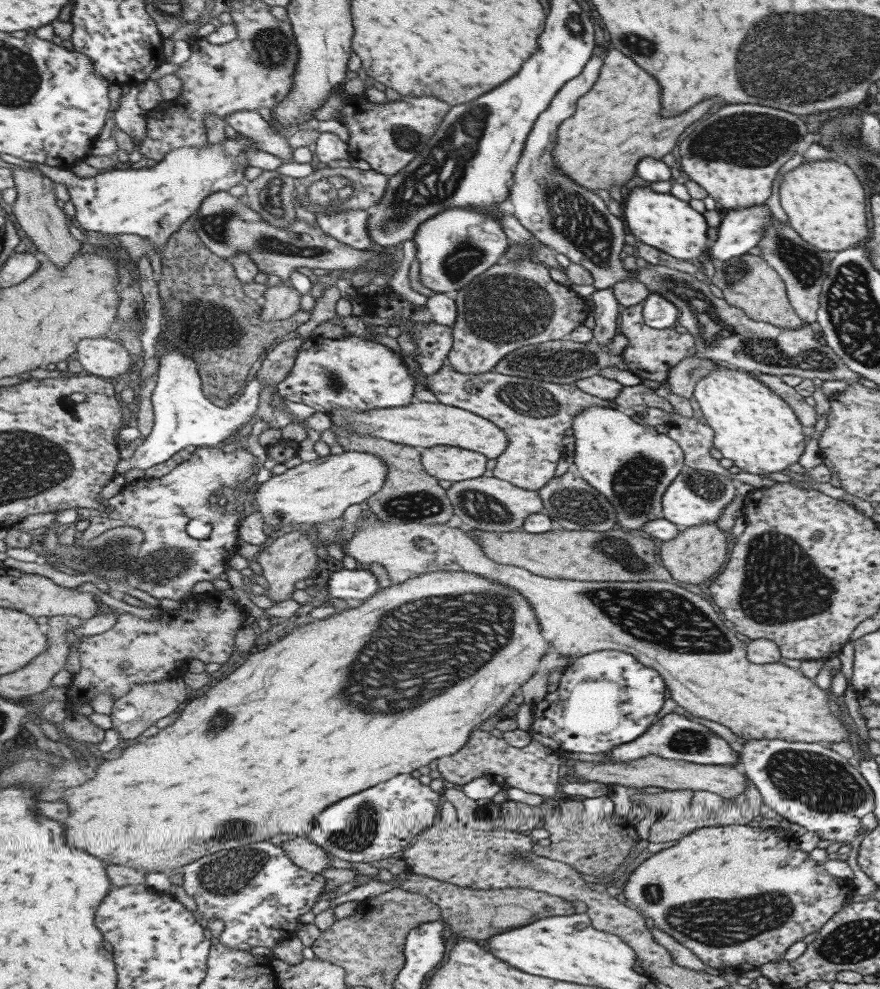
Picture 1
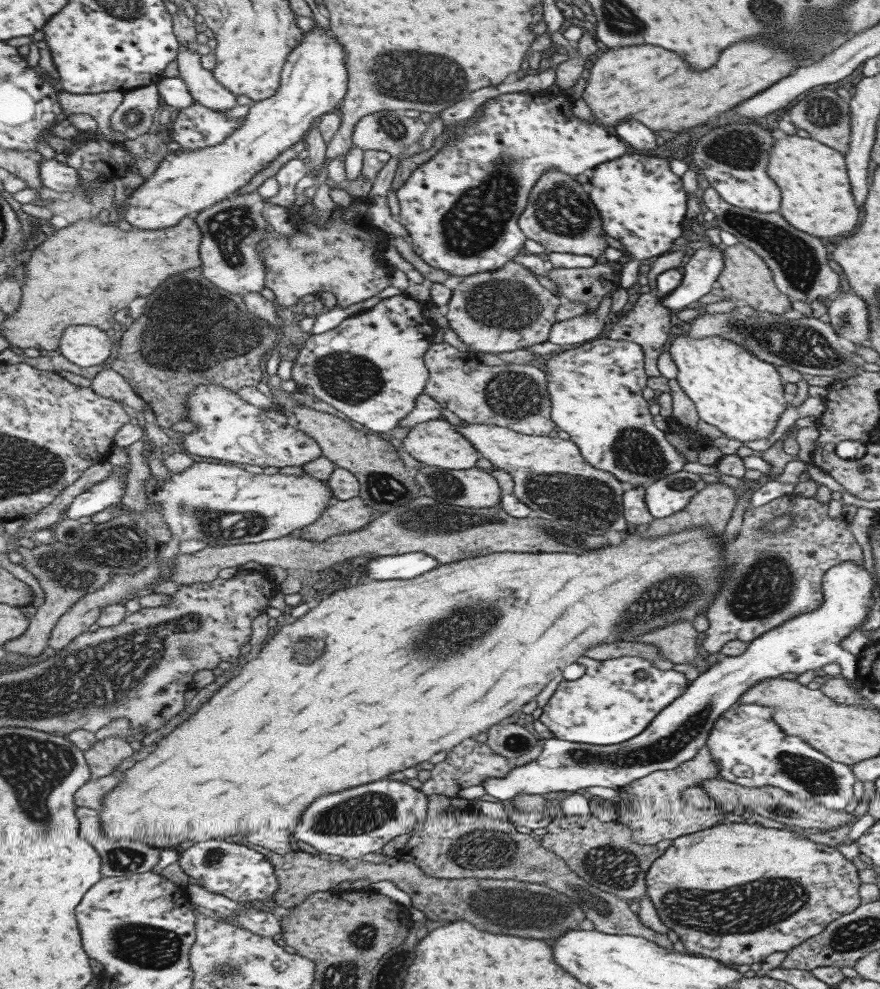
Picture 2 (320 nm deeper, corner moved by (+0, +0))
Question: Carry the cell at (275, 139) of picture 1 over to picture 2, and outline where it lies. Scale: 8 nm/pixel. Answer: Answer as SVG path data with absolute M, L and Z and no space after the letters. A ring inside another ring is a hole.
M180 45L176 58L180 77L187 84L195 101L218 111L231 110L237 106L235 93L221 84L213 71L202 65L202 55L187 45Z

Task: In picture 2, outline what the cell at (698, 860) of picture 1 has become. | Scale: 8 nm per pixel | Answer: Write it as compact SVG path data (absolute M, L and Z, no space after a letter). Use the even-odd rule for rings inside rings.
M753 821L748 823L720 822L715 826L704 828L699 832L692 832L685 836L674 838L671 845L653 860L644 876L647 898L655 907L659 920L668 928L673 930L683 944L684 949L689 953L697 953L715 959L724 965L737 966L739 964L750 965L752 962L759 962L772 952L780 950L788 951L794 946L801 944L811 936L818 935L832 920L846 915L855 910L860 904L859 879L857 870L852 862L846 860L839 851L823 844L809 841L795 831L788 829L766 828Z

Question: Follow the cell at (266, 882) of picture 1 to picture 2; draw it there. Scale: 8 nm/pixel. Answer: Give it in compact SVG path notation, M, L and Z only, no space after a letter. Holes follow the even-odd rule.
M224 839L189 844L181 849L179 863L191 878L197 880L199 886L207 891L222 894L235 902L271 900L279 890L275 866L249 844L237 844Z

